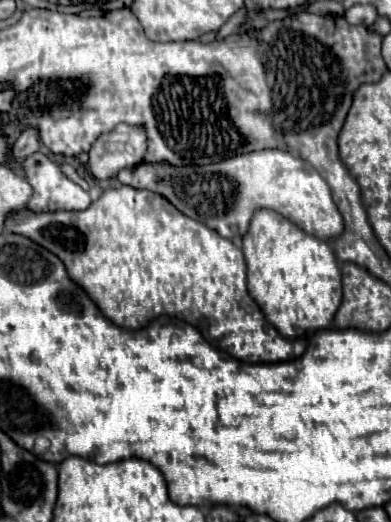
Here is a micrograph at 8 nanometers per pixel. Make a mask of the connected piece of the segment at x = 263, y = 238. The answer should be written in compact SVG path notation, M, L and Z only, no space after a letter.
M260 208L244 234L242 250L248 264L250 296L282 336L298 338L330 326L342 300L342 284L338 260L328 242L306 234L282 214Z

